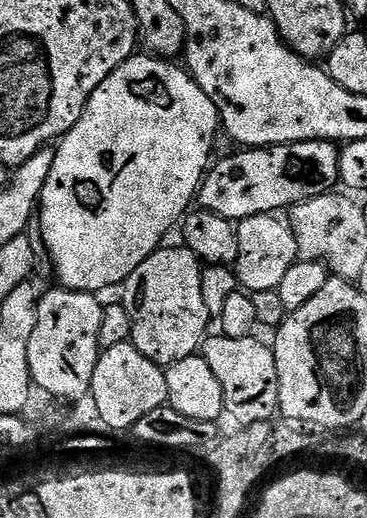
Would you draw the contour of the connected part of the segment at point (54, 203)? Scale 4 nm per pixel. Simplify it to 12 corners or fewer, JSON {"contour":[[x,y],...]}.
{"contour":[[134,54],[56,145],[41,240],[101,294],[198,199],[215,102]]}

